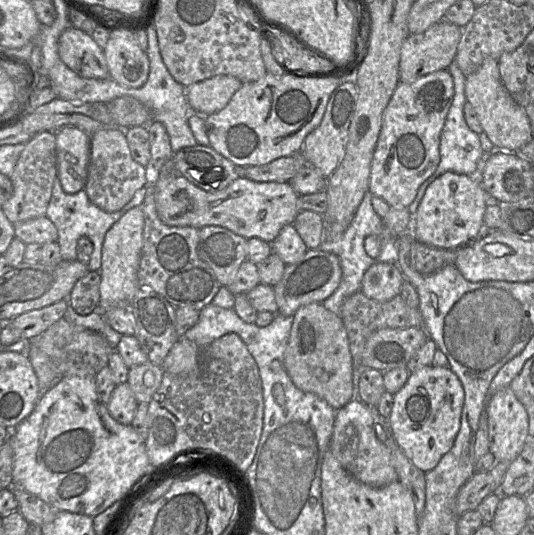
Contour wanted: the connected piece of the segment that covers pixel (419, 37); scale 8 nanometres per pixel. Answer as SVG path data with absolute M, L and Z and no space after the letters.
M442 20L425 32L409 35L402 44L399 63L399 83L412 83L436 71L446 70L454 61L462 37L462 28Z

